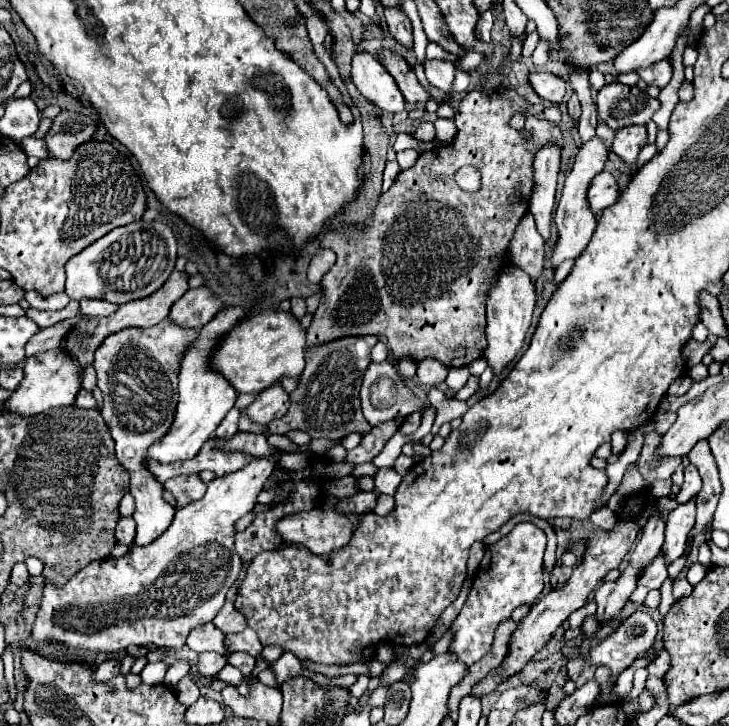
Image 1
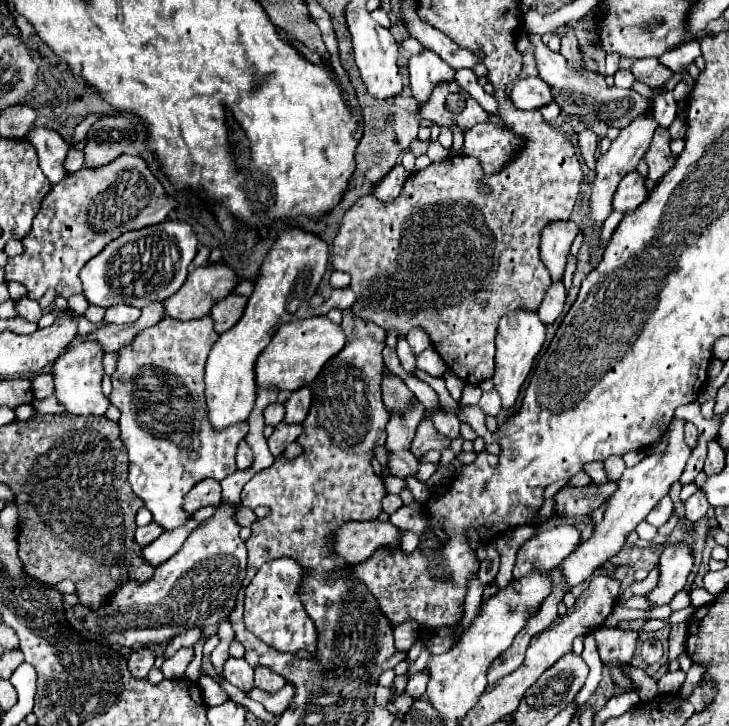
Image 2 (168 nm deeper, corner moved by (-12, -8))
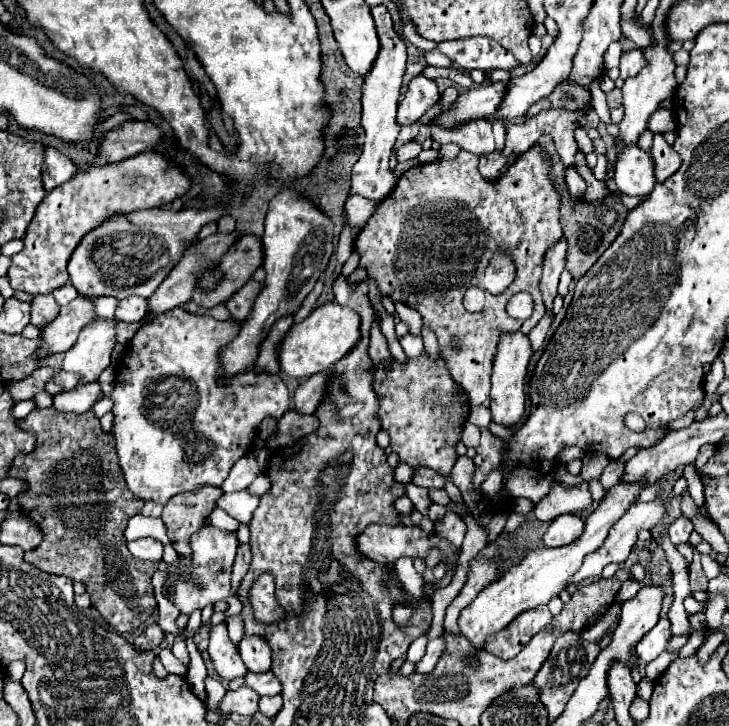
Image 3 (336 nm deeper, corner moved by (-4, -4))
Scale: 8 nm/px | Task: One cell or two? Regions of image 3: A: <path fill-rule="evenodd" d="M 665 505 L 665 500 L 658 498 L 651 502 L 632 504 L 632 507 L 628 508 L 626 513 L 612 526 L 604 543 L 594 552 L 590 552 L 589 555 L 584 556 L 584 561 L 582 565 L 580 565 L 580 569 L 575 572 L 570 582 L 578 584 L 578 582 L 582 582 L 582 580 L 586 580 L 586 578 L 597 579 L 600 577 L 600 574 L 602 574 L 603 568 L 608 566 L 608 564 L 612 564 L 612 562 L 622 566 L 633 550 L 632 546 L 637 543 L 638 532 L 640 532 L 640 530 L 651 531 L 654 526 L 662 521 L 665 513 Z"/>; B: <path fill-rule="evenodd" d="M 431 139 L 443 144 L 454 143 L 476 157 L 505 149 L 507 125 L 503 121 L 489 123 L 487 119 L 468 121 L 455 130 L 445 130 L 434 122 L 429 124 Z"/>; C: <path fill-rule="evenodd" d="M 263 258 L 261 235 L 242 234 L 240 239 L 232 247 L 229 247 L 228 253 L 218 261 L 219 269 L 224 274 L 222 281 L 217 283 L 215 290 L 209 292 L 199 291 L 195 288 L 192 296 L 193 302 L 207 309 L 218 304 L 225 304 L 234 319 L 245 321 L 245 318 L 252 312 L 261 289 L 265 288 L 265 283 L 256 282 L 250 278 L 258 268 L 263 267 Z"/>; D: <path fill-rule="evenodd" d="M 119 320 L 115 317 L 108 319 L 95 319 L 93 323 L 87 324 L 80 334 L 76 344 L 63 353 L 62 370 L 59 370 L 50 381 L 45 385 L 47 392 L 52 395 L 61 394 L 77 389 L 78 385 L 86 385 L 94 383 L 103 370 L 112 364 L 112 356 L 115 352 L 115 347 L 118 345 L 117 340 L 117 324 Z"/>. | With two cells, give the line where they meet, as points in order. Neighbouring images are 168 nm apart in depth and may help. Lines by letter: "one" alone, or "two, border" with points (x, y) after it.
A: one
B: two, border (491, 123), (493, 137), (495, 150)
C: two, border (251, 279), (245, 282), (224, 303)
D: two, border (62, 370), (76, 372), (80, 376), (81, 384)

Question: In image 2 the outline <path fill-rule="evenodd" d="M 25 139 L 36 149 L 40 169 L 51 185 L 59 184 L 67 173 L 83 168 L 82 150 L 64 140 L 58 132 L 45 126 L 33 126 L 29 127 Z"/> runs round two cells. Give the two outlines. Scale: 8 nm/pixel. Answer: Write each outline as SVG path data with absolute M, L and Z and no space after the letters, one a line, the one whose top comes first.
M45 126L29 127L25 139L36 149L40 169L51 185L59 184L67 176L64 159L72 144L64 140L58 132Z
M71 145L68 153L66 155L66 159L64 159L64 169L66 169L67 173L74 173L78 170L81 170L84 165L83 153L80 148L75 148L74 145Z

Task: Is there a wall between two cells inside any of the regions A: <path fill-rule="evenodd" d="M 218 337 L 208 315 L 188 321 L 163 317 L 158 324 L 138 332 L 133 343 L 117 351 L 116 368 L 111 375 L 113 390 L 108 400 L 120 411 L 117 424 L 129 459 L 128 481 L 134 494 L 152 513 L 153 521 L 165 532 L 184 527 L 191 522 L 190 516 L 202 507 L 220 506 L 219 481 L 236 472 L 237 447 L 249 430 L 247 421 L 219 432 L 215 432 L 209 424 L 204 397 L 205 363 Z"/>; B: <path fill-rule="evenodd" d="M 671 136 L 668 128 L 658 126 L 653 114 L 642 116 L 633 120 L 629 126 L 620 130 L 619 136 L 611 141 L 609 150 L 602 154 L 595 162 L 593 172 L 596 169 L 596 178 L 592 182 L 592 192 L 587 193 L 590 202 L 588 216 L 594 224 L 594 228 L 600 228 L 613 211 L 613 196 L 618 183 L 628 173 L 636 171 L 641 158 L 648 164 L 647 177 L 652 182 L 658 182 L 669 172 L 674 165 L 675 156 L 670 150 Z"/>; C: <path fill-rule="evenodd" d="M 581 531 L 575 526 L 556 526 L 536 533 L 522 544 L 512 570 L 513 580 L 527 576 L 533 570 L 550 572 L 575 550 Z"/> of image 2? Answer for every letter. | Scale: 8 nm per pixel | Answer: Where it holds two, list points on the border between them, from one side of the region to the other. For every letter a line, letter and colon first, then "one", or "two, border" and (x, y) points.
A: two, border (219, 480), (212, 478), (201, 479), (183, 496), (183, 510), (189, 516)
B: two, border (657, 125), (650, 141), (643, 157)
C: one

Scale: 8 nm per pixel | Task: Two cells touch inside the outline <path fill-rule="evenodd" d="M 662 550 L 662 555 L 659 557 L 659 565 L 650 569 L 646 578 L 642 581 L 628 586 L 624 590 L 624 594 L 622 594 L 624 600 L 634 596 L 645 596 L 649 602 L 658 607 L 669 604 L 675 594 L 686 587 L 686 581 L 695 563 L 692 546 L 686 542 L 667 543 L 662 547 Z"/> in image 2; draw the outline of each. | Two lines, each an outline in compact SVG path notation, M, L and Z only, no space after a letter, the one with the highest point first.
M686 542L667 543L662 547L659 559L659 581L646 599L655 606L667 605L678 591L686 587L686 581L694 566L692 546Z
M656 565L648 571L646 578L632 584L631 586L628 586L626 590L624 590L622 598L626 600L626 598L632 598L634 596L647 596L652 589L656 588L657 581L659 581L659 576L659 565Z

